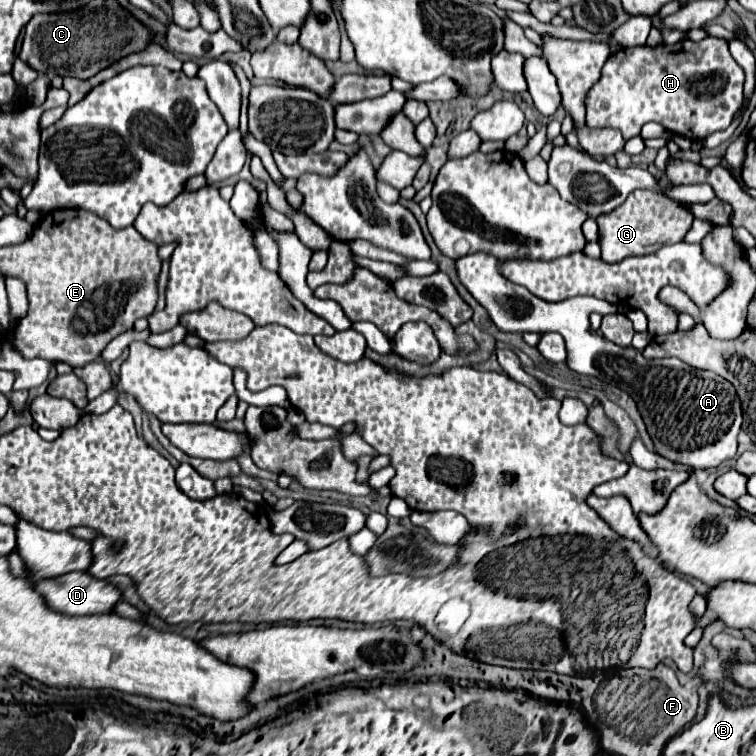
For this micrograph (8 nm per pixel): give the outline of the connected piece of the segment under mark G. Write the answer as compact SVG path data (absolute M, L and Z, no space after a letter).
M634 190L622 206L618 206L614 212L600 216L596 220L600 228L598 244L602 248L602 260L620 262L626 256L652 254L666 244L676 244L684 238L692 220L694 216L686 208L682 208L680 202L670 200L664 194L656 194L648 190Z

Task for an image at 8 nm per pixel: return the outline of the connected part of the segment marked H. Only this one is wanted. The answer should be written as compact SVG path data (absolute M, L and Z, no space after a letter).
M708 36L700 42L682 42L678 48L676 44L674 46L668 46L668 44L658 44L656 48L652 46L636 46L636 48L620 48L616 50L604 64L602 68L602 76L600 80L590 88L590 92L586 95L586 125L588 128L614 128L614 130L620 130L624 140L632 138L632 136L638 136L640 134L640 128L646 124L646 122L658 122L662 124L668 132L672 134L680 134L684 138L690 138L690 140L704 140L708 134L716 132L716 130L726 130L732 122L732 116L734 112L740 108L742 104L742 98L744 98L744 70L736 64L736 60L730 56L730 50L728 50L728 42L724 38L714 38L714 36Z

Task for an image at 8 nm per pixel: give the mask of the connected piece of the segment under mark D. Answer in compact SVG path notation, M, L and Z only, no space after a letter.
M72 572L72 574L64 574L60 578L50 578L50 580L42 580L42 584L36 584L36 590L42 592L46 604L56 610L62 612L66 616L94 616L94 614L112 614L116 604L122 602L122 590L112 586L106 580L94 580L90 578L86 572Z

